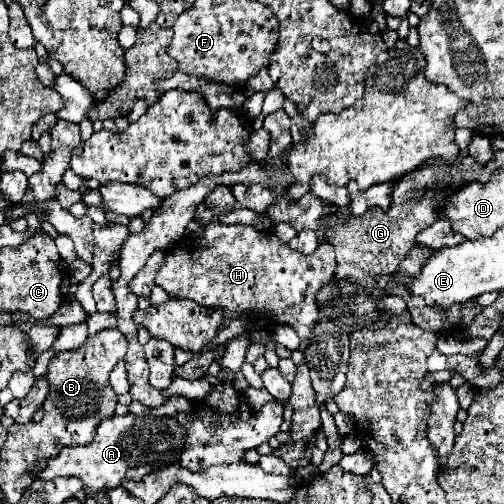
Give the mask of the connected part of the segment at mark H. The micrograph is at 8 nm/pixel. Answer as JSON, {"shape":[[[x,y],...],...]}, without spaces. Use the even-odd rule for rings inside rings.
{"shape":[[[214,217],[200,237],[182,237],[168,249],[164,263],[160,265],[154,283],[162,287],[170,297],[192,299],[202,307],[222,307],[224,323],[222,329],[236,317],[246,317],[250,321],[250,329],[258,331],[264,327],[290,325],[302,339],[308,339],[314,325],[320,321],[316,309],[316,293],[324,281],[330,281],[336,269],[334,249],[330,243],[322,243],[316,253],[304,255],[300,251],[290,249],[280,243],[280,239],[272,231],[258,231],[250,225],[224,225],[218,217]]]}

